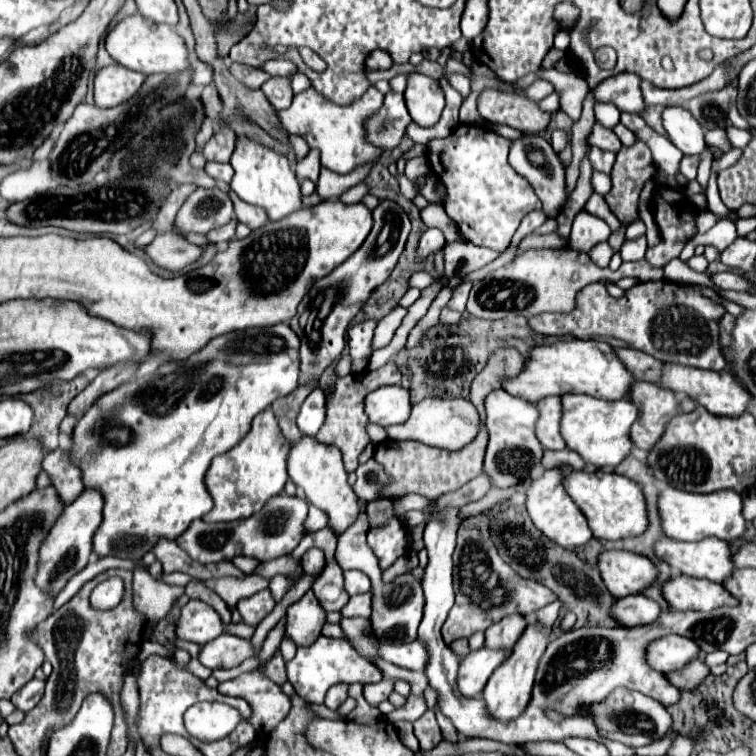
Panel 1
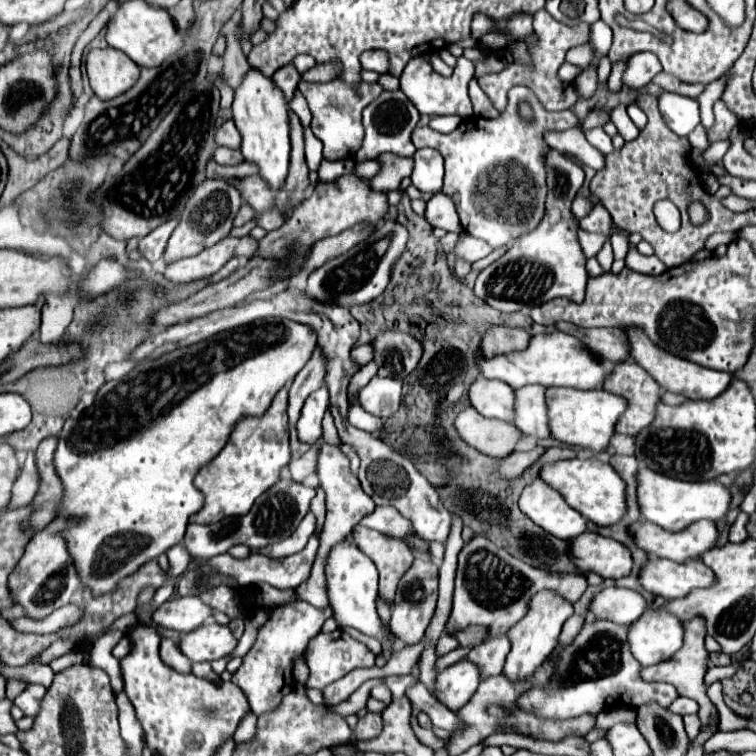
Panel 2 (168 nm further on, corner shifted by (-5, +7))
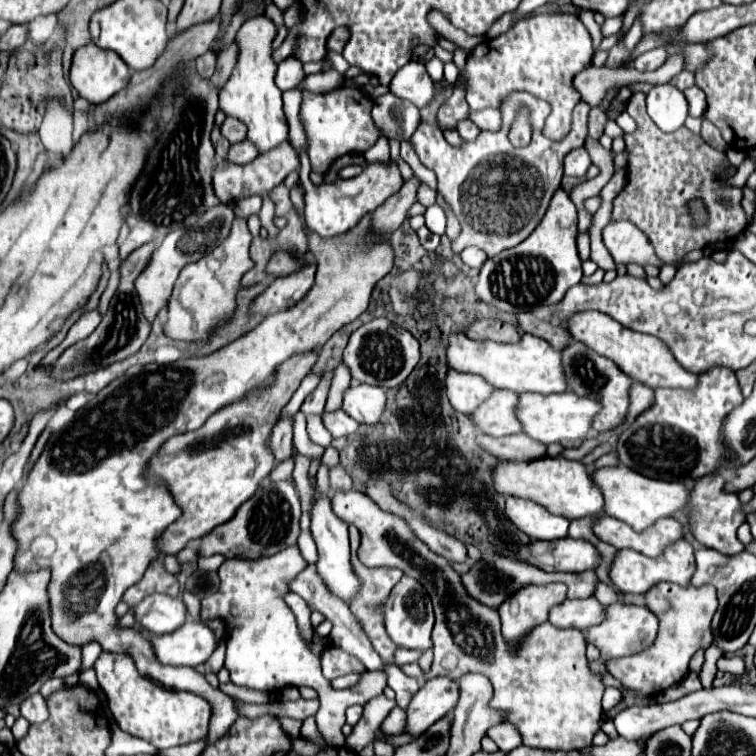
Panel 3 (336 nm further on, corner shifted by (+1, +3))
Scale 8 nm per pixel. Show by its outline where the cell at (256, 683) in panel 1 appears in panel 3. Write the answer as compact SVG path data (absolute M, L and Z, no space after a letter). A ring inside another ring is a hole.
M290 545L286 549L282 549L276 555L270 557L260 557L260 559L226 559L222 563L222 567L218 569L220 575L220 587L216 593L212 593L210 597L206 597L202 601L202 619L222 619L226 623L228 629L228 637L226 637L226 661L224 667L230 671L230 681L238 687L246 687L246 689L254 689L254 691L268 691L268 693L276 693L288 685L300 687L300 685L308 685L312 689L316 689L318 697L320 697L320 709L316 713L316 725L318 731L322 733L322 737L326 739L326 743L330 747L344 747L346 745L346 737L342 733L342 727L346 718L344 714L350 705L366 705L370 699L382 695L382 689L386 687L386 679L380 671L366 671L362 673L362 679L358 685L350 687L350 689L342 689L336 691L330 681L322 675L320 669L320 659L318 655L312 653L312 645L302 637L300 627L296 623L294 613L290 611L290 607L282 601L282 595L288 593L288 579L292 575L298 575L302 569L306 567L306 561L300 553L300 549L296 545Z

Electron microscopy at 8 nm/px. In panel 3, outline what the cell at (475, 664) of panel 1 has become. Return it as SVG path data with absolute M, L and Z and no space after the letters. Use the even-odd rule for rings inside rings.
M434 677L428 679L416 699L412 699L408 707L408 727L406 731L412 735L424 733L430 725L434 725L444 715L450 715L458 703L460 687L450 677Z

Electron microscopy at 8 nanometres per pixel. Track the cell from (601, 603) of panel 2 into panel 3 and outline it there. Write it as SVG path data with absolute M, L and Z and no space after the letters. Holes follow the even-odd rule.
M596 597L586 599L566 599L560 603L560 607L554 607L550 611L550 621L556 627L576 627L576 629L588 629L606 619L606 607Z

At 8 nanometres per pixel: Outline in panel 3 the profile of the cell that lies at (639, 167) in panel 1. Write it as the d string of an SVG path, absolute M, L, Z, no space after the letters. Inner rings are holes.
M632 93L626 111L638 123L632 135L624 135L626 141L626 185L614 199L612 219L626 219L634 223L652 243L656 257L664 265L678 265L690 251L704 249L710 243L726 243L738 237L748 221L740 207L742 189L720 187L718 167L726 163L726 157L712 149L700 135L692 135L686 127L676 133L660 131L646 113L646 95ZM702 199L710 221L704 227L694 227L688 215L688 201Z

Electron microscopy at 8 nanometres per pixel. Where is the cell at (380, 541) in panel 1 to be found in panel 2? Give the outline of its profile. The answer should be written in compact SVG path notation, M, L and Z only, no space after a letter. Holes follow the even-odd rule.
M358 525L354 531L354 541L358 549L368 555L380 573L380 597L392 605L398 579L410 569L414 555L398 539L386 539L380 531Z

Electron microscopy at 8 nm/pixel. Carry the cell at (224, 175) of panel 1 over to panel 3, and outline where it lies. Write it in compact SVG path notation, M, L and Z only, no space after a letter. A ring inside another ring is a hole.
M240 141L228 149L226 161L244 165L244 163L250 163L254 157L256 157L256 147L252 147L252 143L248 143L248 141Z

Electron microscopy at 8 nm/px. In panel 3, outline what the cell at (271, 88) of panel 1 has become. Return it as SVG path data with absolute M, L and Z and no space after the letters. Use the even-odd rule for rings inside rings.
M286 59L284 63L278 65L276 85L280 91L296 89L302 79L304 79L304 71L302 71L302 63L298 59Z

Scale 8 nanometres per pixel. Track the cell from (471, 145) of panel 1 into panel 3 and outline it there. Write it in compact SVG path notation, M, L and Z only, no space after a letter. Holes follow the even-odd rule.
M524 91L510 93L504 99L504 103L500 105L502 127L498 131L480 131L480 135L476 137L476 141L464 141L460 147L452 147L442 137L442 131L440 131L438 125L430 125L430 123L420 123L418 125L418 129L410 137L410 143L412 143L414 151L416 151L416 155L420 157L420 161L428 169L432 169L436 173L436 177L438 177L438 191L442 191L442 195L446 197L446 201L450 203L452 211L456 213L456 217L458 217L458 221L462 225L462 231L460 231L458 239L452 241L452 251L454 253L462 253L462 249L474 245L474 247L480 247L488 257L494 257L500 251L516 247L518 243L522 243L536 229L536 225L542 221L542 217L544 217L544 213L548 209L548 203L550 203L554 191L560 187L560 181L562 181L562 159L564 159L564 155L568 151L572 151L572 149L584 145L588 111L590 111L588 103L578 103L574 107L570 133L562 141L552 141L552 139L548 139L548 137L542 135L542 127L544 127L544 121L548 117L548 113L550 113L550 105L546 101L542 101L542 99L536 99L530 93L524 93ZM522 105L530 107L534 133L532 133L532 145L528 145L524 149L516 149L508 141L508 129L510 129L510 123L514 119L516 109L522 107ZM464 183L478 183L478 189L474 189L472 193L464 193Z

